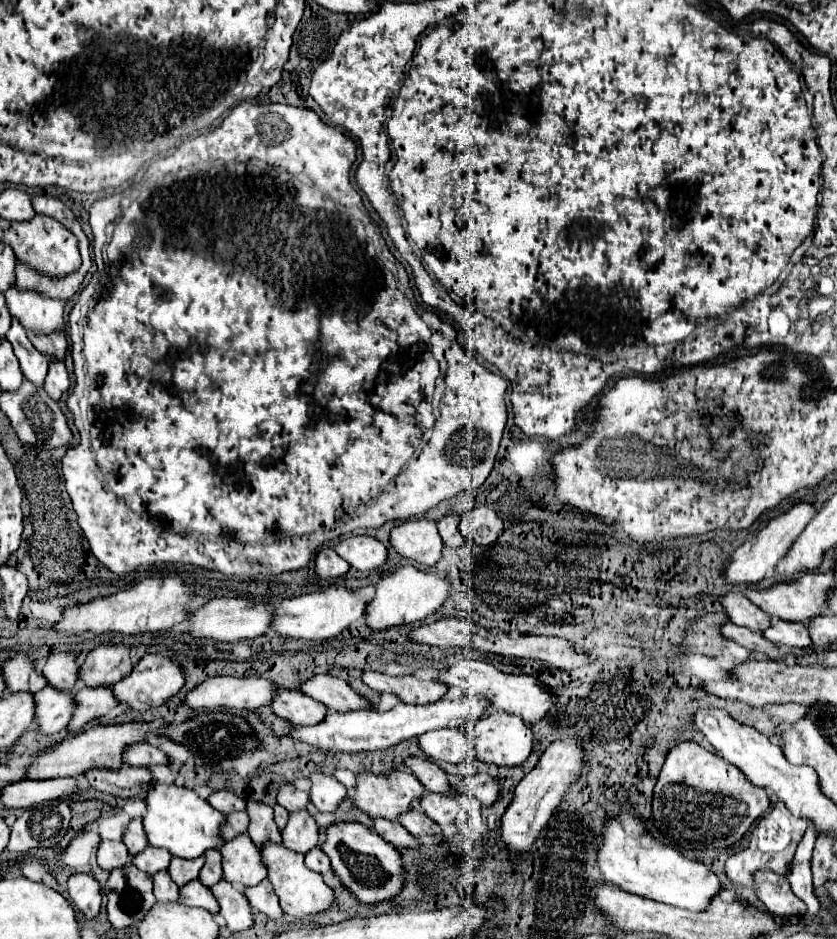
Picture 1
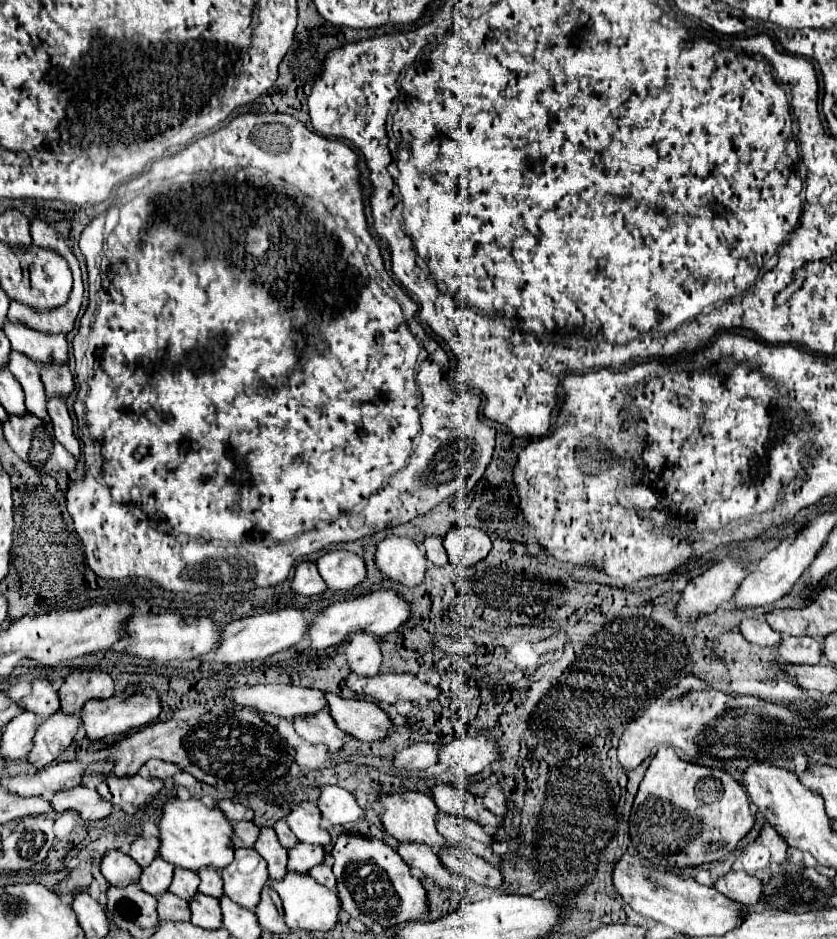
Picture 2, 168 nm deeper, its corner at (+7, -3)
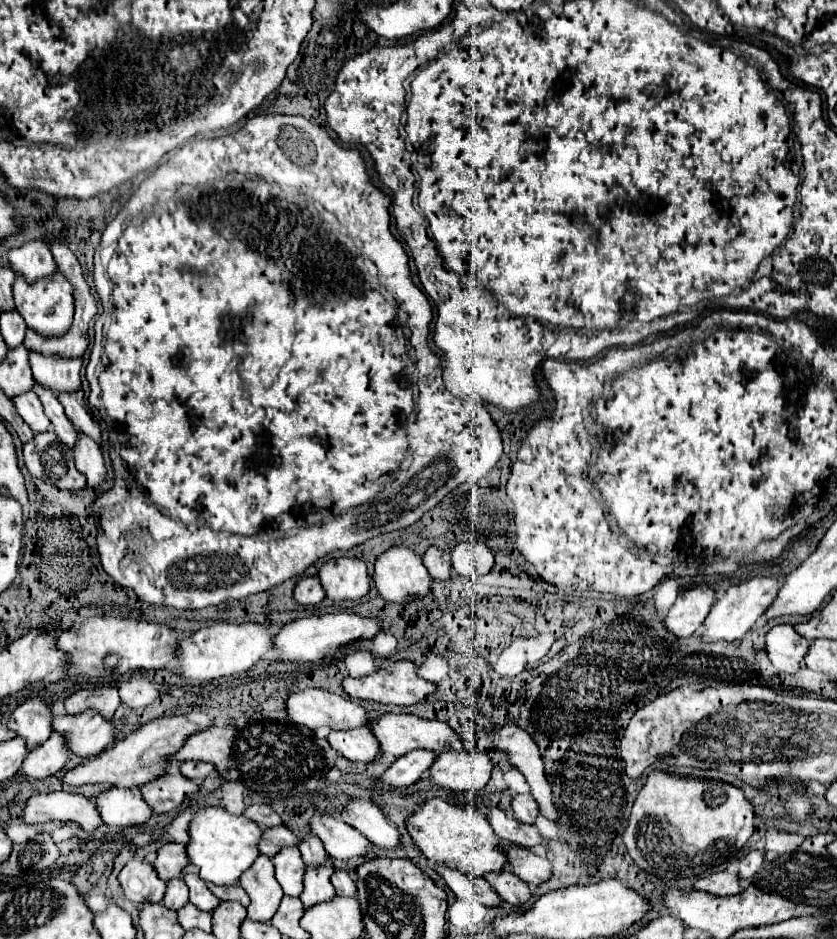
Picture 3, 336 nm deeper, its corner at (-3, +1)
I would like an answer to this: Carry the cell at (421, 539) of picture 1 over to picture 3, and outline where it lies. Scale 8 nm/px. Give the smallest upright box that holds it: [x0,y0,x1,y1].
[374,546,432,602]

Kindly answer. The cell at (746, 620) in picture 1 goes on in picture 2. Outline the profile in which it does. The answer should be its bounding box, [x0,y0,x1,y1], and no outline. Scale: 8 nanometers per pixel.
[740,618,782,646]

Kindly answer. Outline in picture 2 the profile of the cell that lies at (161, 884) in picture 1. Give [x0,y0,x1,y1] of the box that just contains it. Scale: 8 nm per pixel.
[158,894,190,922]

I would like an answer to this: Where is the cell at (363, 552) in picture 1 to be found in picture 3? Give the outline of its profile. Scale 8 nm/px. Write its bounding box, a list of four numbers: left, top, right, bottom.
[318,558,370,602]

